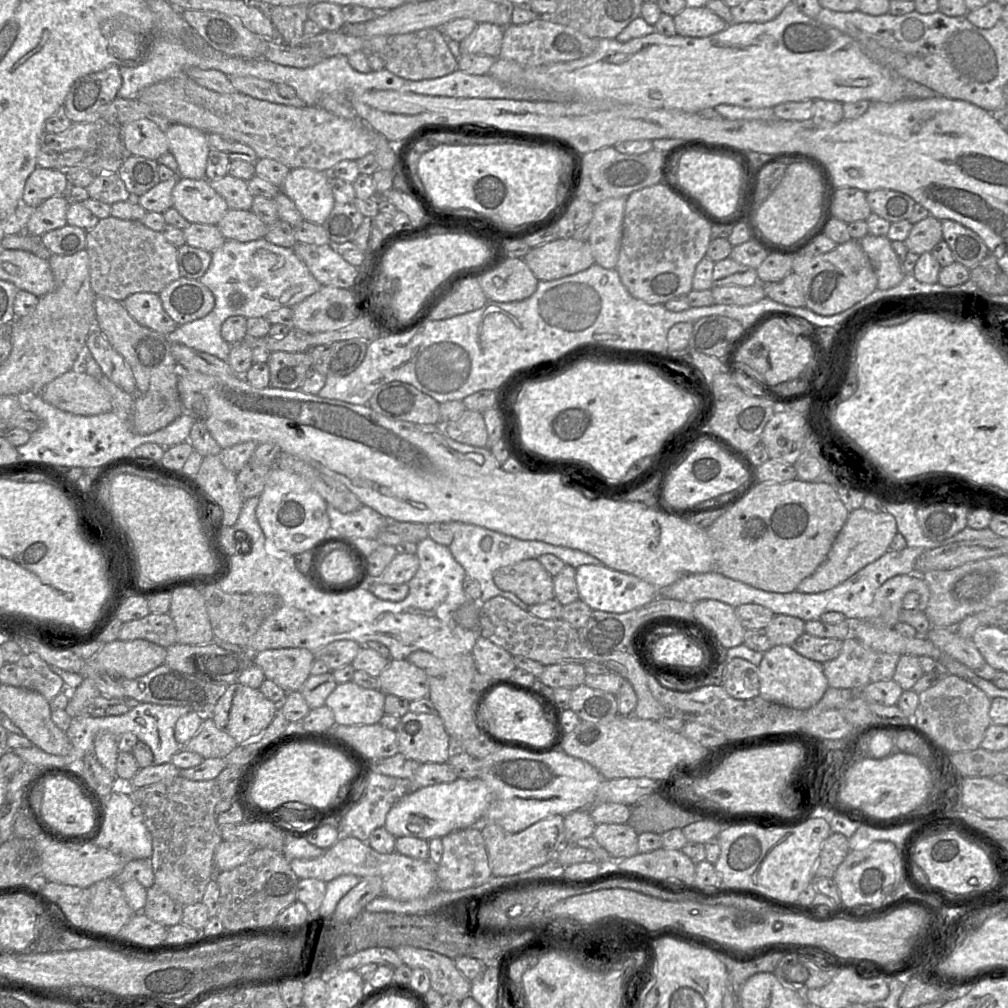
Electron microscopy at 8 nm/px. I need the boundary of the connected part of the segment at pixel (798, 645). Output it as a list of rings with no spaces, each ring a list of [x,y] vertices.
[[[804,632],[790,646],[803,657],[825,663],[838,657],[843,641],[835,638],[819,638]]]

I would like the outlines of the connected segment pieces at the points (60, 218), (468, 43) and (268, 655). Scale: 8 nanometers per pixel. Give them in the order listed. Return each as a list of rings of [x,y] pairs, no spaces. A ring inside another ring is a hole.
[[[64,195],[51,197],[35,207],[26,225],[25,232],[41,237],[48,231],[67,225],[67,210],[70,201]]]
[[[478,23],[473,32],[460,43],[461,54],[499,56],[504,28],[493,23]]]
[[[278,648],[260,651],[254,655],[254,664],[263,671],[265,678],[273,681],[286,693],[300,691],[302,685],[311,675],[315,653],[305,648]]]

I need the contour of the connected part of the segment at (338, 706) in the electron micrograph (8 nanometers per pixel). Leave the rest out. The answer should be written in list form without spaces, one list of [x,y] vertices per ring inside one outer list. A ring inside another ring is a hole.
[[[354,682],[340,683],[325,701],[337,725],[373,725],[385,715],[385,696],[379,689],[365,689]]]

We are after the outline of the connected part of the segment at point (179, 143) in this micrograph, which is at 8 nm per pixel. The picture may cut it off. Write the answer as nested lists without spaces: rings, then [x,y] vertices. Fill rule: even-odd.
[[[167,124],[164,132],[169,143],[169,152],[178,164],[179,178],[204,179],[209,151],[208,134],[182,124]]]

